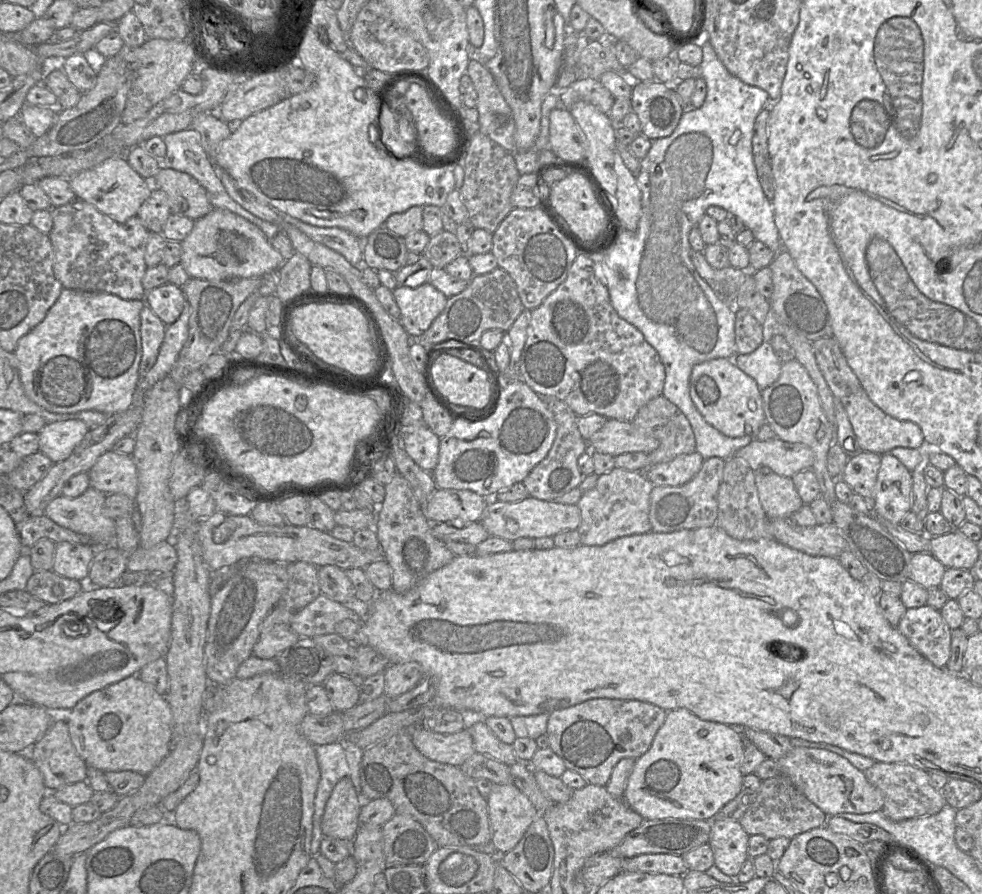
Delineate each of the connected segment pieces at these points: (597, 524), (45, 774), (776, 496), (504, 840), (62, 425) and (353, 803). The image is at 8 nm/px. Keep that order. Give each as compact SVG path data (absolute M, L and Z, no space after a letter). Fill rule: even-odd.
M615 467L599 476L596 485L583 492L577 503L581 512L581 523L577 528L580 544L603 546L623 536L652 531L649 510L653 487L643 471L628 471Z
M54 720L28 753L39 769L48 792L87 781L88 765L71 741L67 722Z
M756 472L755 482L761 505L770 520L789 519L804 505L792 477Z
M513 783L494 784L487 804L491 842L500 855L515 848L535 818L540 815L529 798Z
M79 419L47 423L38 433L38 451L53 463L61 462L71 455L89 430Z
M350 777L342 778L334 787L322 817L324 837L353 841L359 829L361 799Z

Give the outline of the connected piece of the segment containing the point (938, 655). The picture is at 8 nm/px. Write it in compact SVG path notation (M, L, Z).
M929 605L907 609L897 629L934 666L944 668L947 665L952 630L939 610Z

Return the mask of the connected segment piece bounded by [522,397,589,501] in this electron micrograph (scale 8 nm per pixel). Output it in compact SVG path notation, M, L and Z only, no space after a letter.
M543 397L553 414L557 432L547 456L537 464L522 481L528 494L544 501L557 501L570 490L578 487L584 475L578 468L578 458L588 450L588 442L582 437L577 423L578 416L563 401L554 397Z

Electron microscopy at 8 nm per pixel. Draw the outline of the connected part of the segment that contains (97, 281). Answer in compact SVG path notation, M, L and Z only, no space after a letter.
M74 198L72 201L63 206L52 207L51 215L53 226L48 236L50 238L54 253L53 272L57 280L62 284L64 288L84 292L106 292L114 294L125 300L144 300L145 294L147 292L144 290L142 285L142 278L147 269L144 261L144 254L150 232L143 226L137 216L131 217L124 223L117 223L109 216L98 211L93 205L79 198Z

